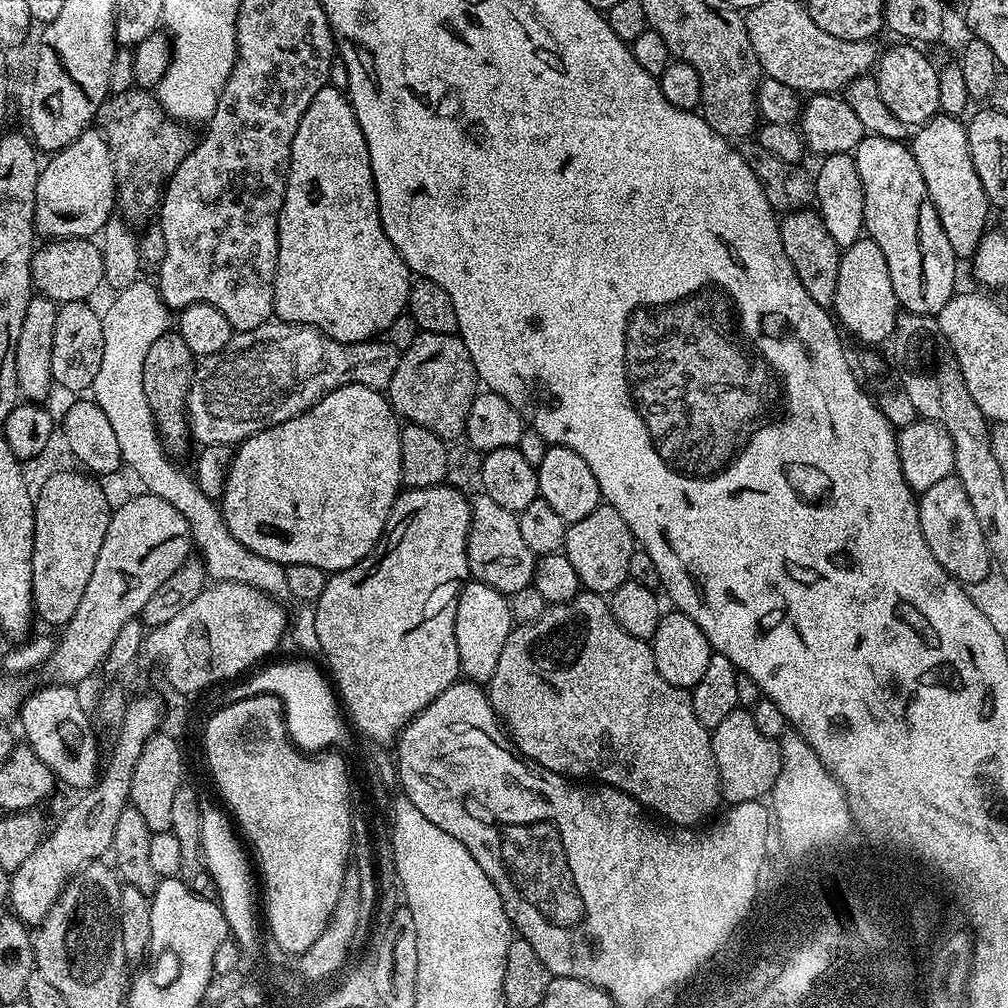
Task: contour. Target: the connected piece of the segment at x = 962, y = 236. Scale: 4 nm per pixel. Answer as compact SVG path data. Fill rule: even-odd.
M937 114L915 129L910 147L918 162L918 170L922 170L922 178L926 182L928 197L932 199L932 205L938 214L938 222L942 222L942 230L946 230L946 238L950 241L954 254L957 258L974 256L981 237L989 227L990 205L970 158L965 121L955 116Z

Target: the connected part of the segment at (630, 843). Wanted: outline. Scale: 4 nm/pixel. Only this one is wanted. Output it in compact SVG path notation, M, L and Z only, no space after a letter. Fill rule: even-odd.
M461 678L446 690L442 690L442 694L438 694L438 698L430 702L430 706L422 709L400 731L394 744L395 748L396 775L399 787L404 787L403 795L415 808L422 810L422 814L430 818L430 822L434 822L438 830L446 830L450 838L458 838L458 842L462 842L462 846L470 850L474 862L478 862L478 866L486 870L486 878L494 882L494 890L498 890L508 921L518 933L519 939L534 946L534 954L542 958L549 974L553 977L565 976L590 982L602 991L610 993L616 1005L644 1004L644 996L660 992L660 988L665 988L672 984L672 980L683 978L684 972L696 968L696 964L700 964L700 960L708 956L712 940L724 940L722 934L729 932L732 924L740 921L740 912L748 908L748 896L752 896L756 885L756 864L760 864L761 858L768 856L770 852L770 812L759 800L731 805L727 809L728 820L720 820L717 824L709 823L708 829L704 829L704 826L669 826L653 819L634 797L628 796L622 790L612 788L609 784L597 783L595 786L589 786L584 782L573 782L567 776L560 776L540 764L535 764L533 760L528 760L516 751L511 739L506 735L500 717L488 701L487 691L467 678Z

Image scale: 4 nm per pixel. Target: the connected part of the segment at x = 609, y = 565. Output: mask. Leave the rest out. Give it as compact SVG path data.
M601 502L586 514L586 518L568 525L562 551L566 558L570 558L570 566L574 566L581 585L587 591L611 594L622 586L622 582L629 580L630 556L637 548L636 539L622 514Z

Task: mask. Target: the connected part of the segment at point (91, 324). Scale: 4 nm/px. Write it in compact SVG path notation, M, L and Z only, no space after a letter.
M79 300L61 304L54 322L54 350L50 350L50 370L53 381L72 394L89 391L102 363L103 340L101 313L91 308L91 303Z

